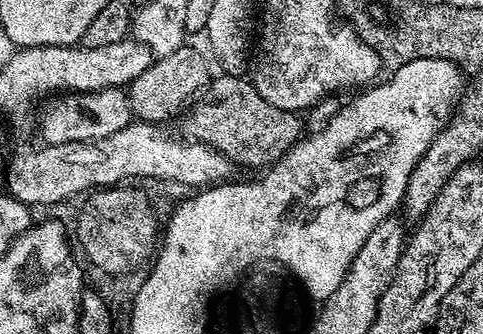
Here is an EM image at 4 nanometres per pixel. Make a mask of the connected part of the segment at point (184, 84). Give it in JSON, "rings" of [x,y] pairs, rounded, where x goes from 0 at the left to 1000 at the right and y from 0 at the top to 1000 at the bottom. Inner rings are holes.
{"rings":[[[381,138],[358,150],[358,162],[315,177],[308,210],[300,210],[300,222],[286,228],[261,266],[273,350],[298,371],[327,374],[346,365],[337,359],[350,356],[352,347],[369,350],[433,249],[431,171],[422,168],[408,147]]]}

